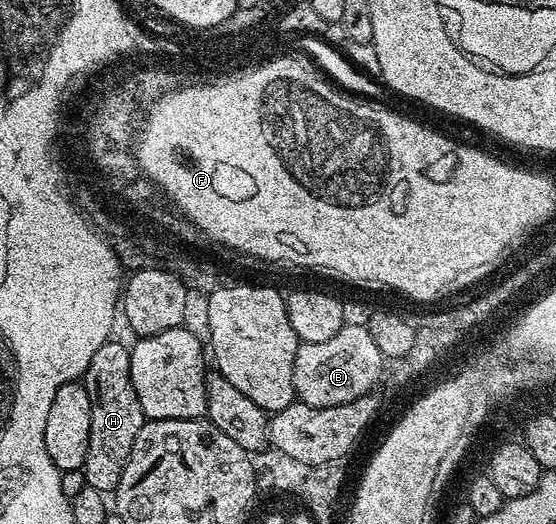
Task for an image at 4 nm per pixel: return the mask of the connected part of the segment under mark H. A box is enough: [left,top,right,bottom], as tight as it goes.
[83,340,147,492]

